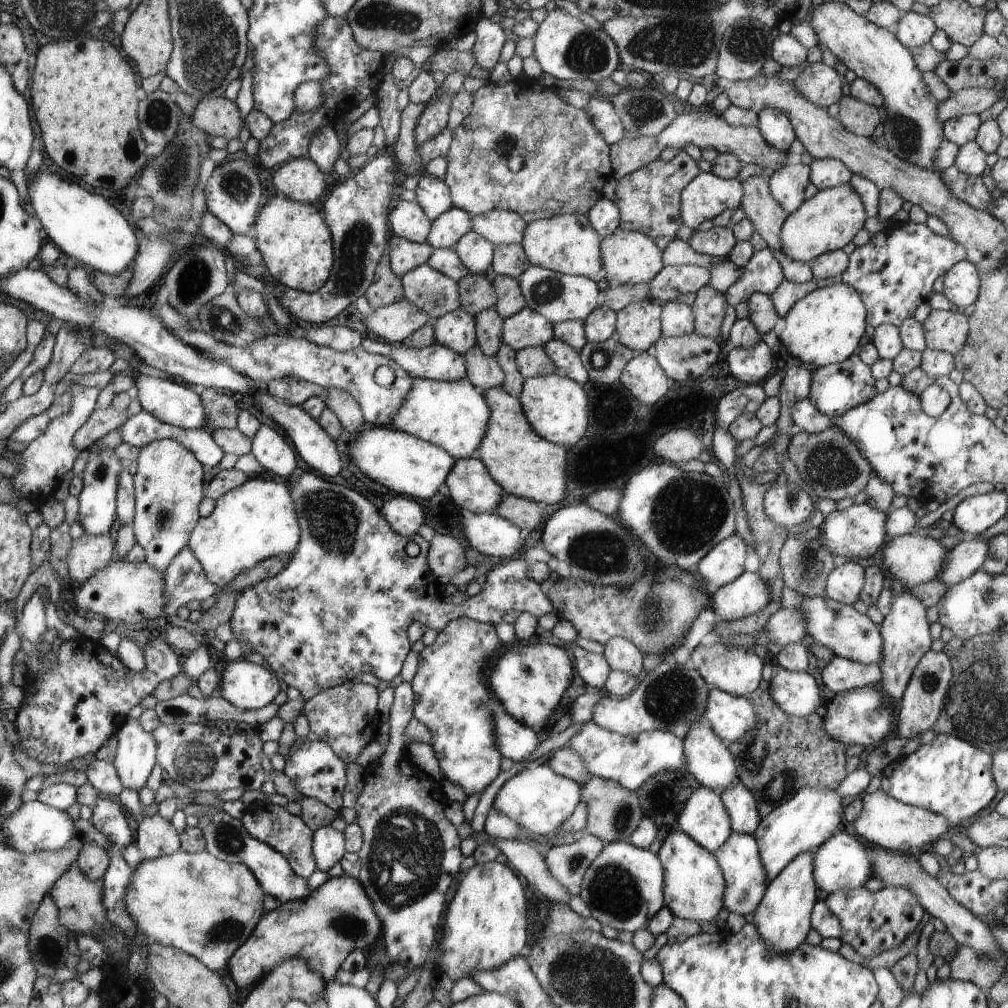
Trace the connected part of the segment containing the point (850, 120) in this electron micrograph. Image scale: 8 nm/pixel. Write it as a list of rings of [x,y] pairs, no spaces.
[[[844,96],[840,100],[840,113],[837,115],[844,128],[850,133],[870,137],[880,124],[880,110],[874,105],[857,100],[855,97]]]

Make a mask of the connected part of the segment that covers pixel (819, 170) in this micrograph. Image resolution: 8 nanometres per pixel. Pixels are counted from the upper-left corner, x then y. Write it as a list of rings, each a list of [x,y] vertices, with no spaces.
[[[815,159],[809,168],[809,183],[819,190],[842,186],[852,178],[851,171],[835,159]]]

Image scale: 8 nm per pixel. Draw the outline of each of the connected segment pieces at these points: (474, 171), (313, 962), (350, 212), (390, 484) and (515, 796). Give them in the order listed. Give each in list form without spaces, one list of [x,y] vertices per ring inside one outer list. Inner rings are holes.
[[[526,78],[526,84],[517,84],[513,79],[503,86],[498,86],[489,80],[486,81],[484,86],[472,93],[472,96],[474,103],[470,108],[470,114],[468,114],[468,116],[464,118],[464,122],[453,131],[453,140],[448,154],[446,154],[445,157],[448,165],[443,182],[448,186],[451,200],[454,202],[456,208],[474,215],[482,215],[495,209],[505,209],[519,213],[527,223],[532,223],[538,220],[550,219],[552,216],[557,215],[587,215],[587,213],[595,207],[595,204],[602,198],[602,186],[606,184],[608,178],[613,178],[613,169],[610,168],[610,146],[608,146],[606,138],[603,137],[603,134],[600,133],[600,130],[595,126],[595,122],[591,120],[591,116],[586,109],[566,106],[566,104],[554,94],[554,90],[550,90],[550,87],[544,88],[544,86],[540,85],[538,80],[528,80],[528,78]],[[516,152],[524,158],[524,166],[522,166],[517,173],[514,173],[508,168],[508,162],[512,154],[516,154]]]
[[[343,875],[329,878],[312,891],[308,900],[282,904],[268,912],[259,921],[254,935],[232,956],[228,972],[242,992],[250,992],[280,960],[288,956],[299,957],[320,972],[324,980],[333,981],[344,960],[354,951],[376,949],[383,940],[384,926],[376,912],[375,904],[367,896],[363,882]]]
[[[381,151],[371,158],[371,161],[364,165],[358,174],[354,174],[352,178],[346,178],[344,183],[328,192],[324,204],[321,205],[324,208],[326,224],[328,224],[332,240],[334,240],[334,263],[327,283],[317,292],[306,293],[285,288],[283,293],[278,295],[282,307],[301,325],[322,324],[322,322],[338,316],[354,300],[357,301],[361,296],[366,296],[367,289],[375,281],[375,272],[379,267],[378,260],[382,258],[383,253],[388,252],[387,244],[392,236],[390,214],[394,210],[394,206],[390,204],[392,194],[394,194],[394,160]]]
[[[370,426],[356,436],[346,436],[343,440],[348,467],[358,466],[364,476],[392,490],[398,496],[416,500],[432,498],[436,493],[445,491],[444,486],[459,461],[439,445],[421,440],[386,426]]]
[[[541,765],[536,768],[523,769],[513,778],[510,778],[500,790],[492,808],[514,818],[516,824],[522,824],[534,834],[540,836],[559,831],[564,823],[575,814],[576,808],[583,802],[583,786],[562,776],[554,768]]]

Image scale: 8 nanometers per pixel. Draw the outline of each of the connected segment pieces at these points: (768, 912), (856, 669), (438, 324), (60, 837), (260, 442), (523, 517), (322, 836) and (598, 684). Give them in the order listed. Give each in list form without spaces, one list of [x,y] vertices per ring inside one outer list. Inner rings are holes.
[[[808,850],[796,856],[779,876],[771,881],[767,894],[756,908],[753,925],[759,929],[760,936],[772,946],[772,952],[793,952],[806,940],[810,926],[810,912],[816,900],[816,856],[815,852]]]
[[[840,656],[826,662],[821,674],[824,686],[836,694],[874,686],[882,678],[878,664],[860,664]]]
[[[463,308],[440,316],[433,325],[435,343],[463,356],[478,344],[478,330],[475,325],[475,316],[471,316]]]
[[[25,802],[20,811],[7,822],[7,836],[12,844],[12,848],[18,848],[20,852],[32,853],[40,851],[54,851],[60,848],[68,848],[77,840],[74,820],[68,815],[66,810],[54,809],[50,805],[42,802]]]
[[[261,424],[251,440],[251,454],[258,460],[258,464],[269,473],[290,479],[290,474],[298,466],[294,448],[276,430],[264,424]]]
[[[504,495],[503,503],[496,508],[497,516],[510,520],[512,524],[520,529],[536,530],[536,526],[546,522],[544,509],[546,505],[532,500],[527,500],[513,495]]]
[[[331,825],[324,826],[313,833],[312,855],[316,868],[328,872],[336,862],[347,854],[347,838],[344,832],[334,830]]]
[[[575,644],[568,648],[575,657],[576,672],[586,683],[587,688],[594,690],[605,687],[611,669],[603,654],[588,652]]]

